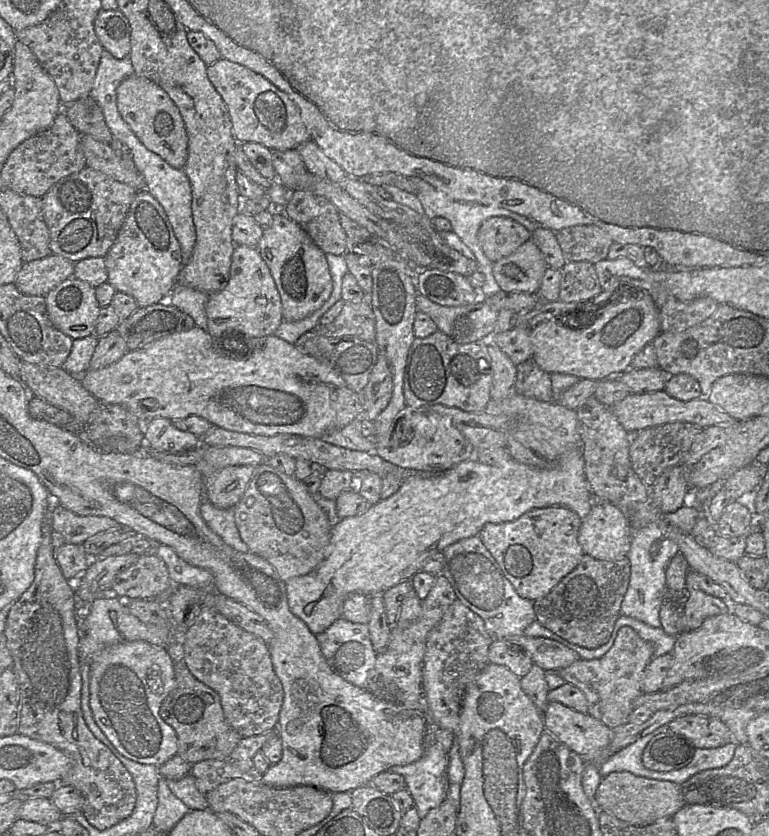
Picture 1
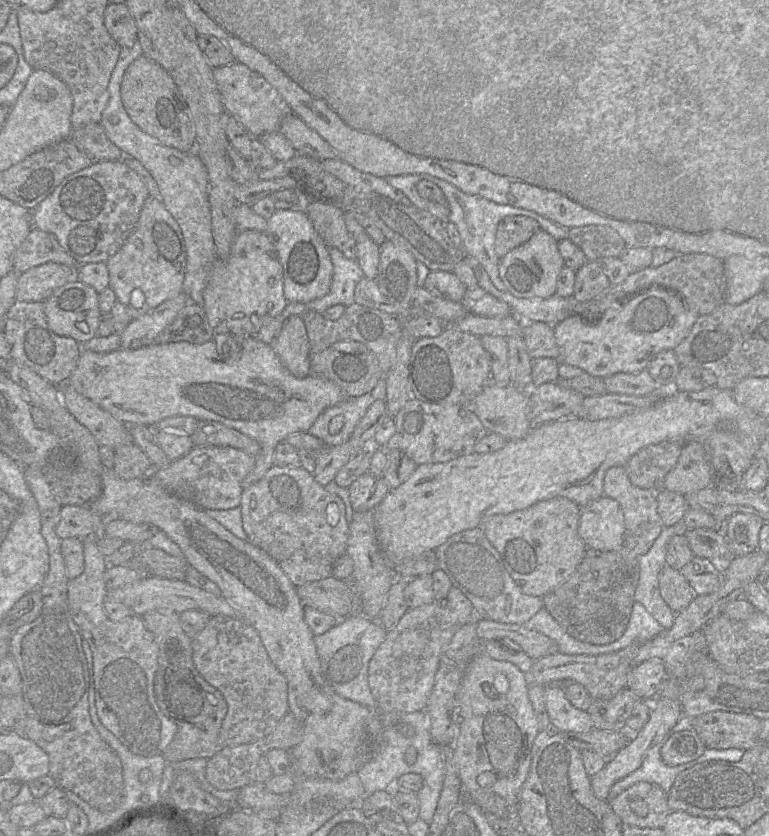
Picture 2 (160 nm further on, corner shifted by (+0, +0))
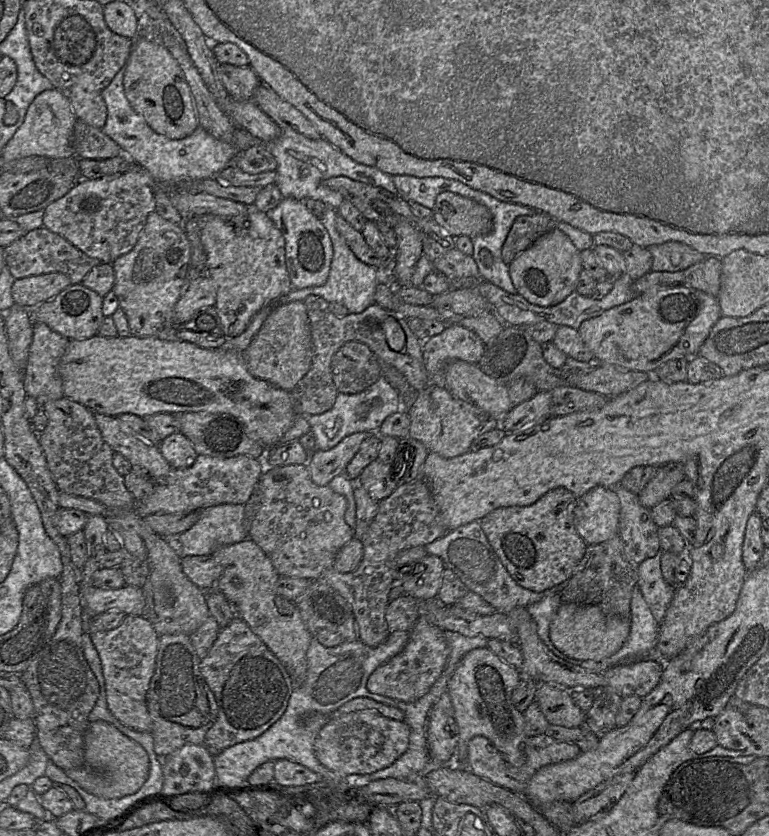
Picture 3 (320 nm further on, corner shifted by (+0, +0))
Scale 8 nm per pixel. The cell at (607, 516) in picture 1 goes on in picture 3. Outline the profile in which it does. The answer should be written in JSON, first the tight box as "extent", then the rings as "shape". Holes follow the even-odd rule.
{"extent":[574,486,620,545],"shape":[[[596,486],[577,498],[574,526],[587,545],[618,535],[620,500],[614,488]]]}

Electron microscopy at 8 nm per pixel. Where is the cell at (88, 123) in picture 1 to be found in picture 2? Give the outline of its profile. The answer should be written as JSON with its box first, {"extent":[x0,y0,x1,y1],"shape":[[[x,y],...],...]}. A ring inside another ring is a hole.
{"extent":[71,123,125,162],"shape":[[[91,123],[79,129],[73,129],[71,141],[92,162],[121,161],[125,155],[105,134],[100,123]]]}

